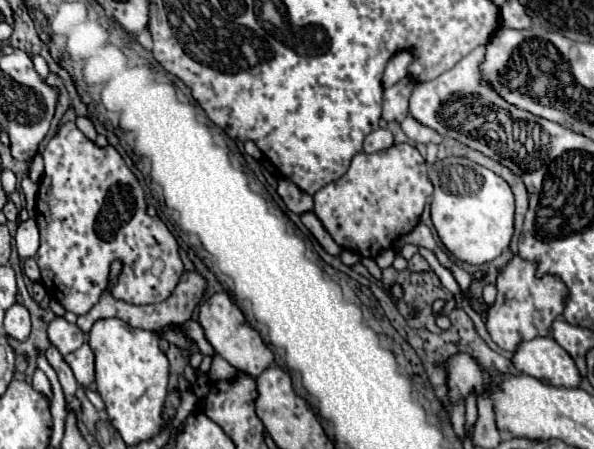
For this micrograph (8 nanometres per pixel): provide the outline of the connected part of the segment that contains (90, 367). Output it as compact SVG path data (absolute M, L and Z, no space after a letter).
M84 343L80 349L64 357L68 365L74 371L74 377L78 379L80 385L90 385L94 381L94 353L88 343Z

